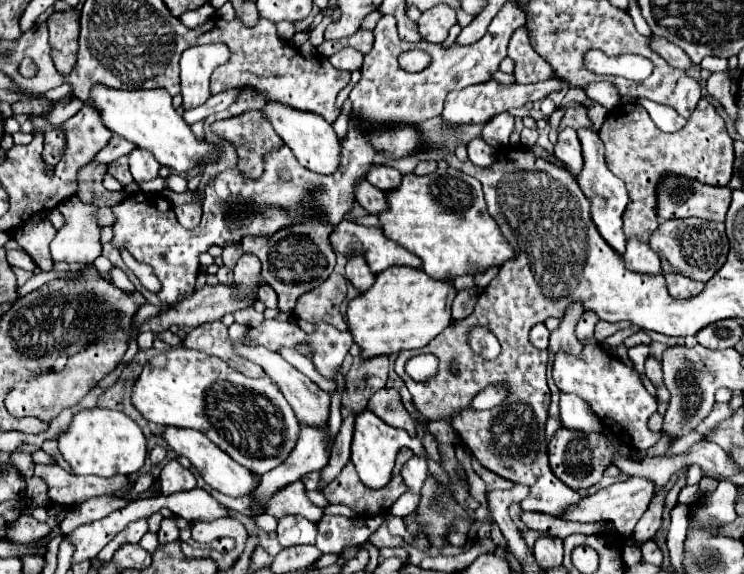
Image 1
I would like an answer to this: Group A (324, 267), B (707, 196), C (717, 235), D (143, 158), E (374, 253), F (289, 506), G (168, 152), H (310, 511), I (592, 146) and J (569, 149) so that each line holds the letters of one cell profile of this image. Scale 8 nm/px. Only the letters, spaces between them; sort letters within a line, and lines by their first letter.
A
B
C
D
E
F H
G
I
J

